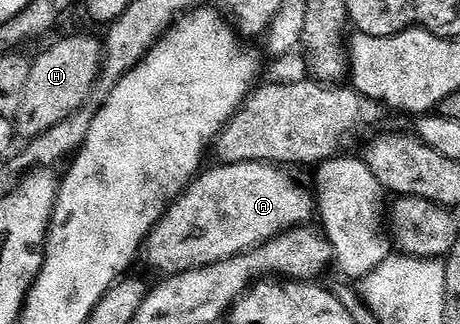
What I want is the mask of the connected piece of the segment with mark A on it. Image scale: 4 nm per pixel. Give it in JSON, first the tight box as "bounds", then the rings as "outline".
{"bounds":[148,163,316,273],"outline":[[[227,163],[225,165],[214,165],[214,168],[211,169],[211,171],[203,170],[201,174],[197,176],[191,182],[190,186],[186,188],[185,191],[182,192],[181,195],[178,196],[177,200],[173,203],[171,203],[170,208],[166,210],[166,214],[163,215],[162,220],[159,221],[154,226],[154,230],[150,233],[150,238],[148,240],[148,251],[150,247],[150,255],[152,258],[154,258],[154,263],[156,266],[159,267],[160,270],[162,270],[162,273],[177,273],[179,271],[191,271],[192,269],[196,269],[197,267],[207,267],[208,265],[212,265],[213,263],[218,263],[222,259],[231,259],[232,257],[236,257],[237,255],[245,255],[247,251],[252,251],[256,247],[262,247],[264,244],[268,242],[269,239],[275,239],[277,235],[283,235],[284,232],[290,231],[293,229],[293,227],[305,227],[307,224],[311,222],[310,218],[314,217],[316,215],[316,195],[315,192],[312,190],[312,192],[309,191],[308,188],[305,187],[302,183],[297,183],[296,180],[293,179],[292,176],[289,175],[289,170],[283,169],[281,166],[275,165],[273,163]]]}

